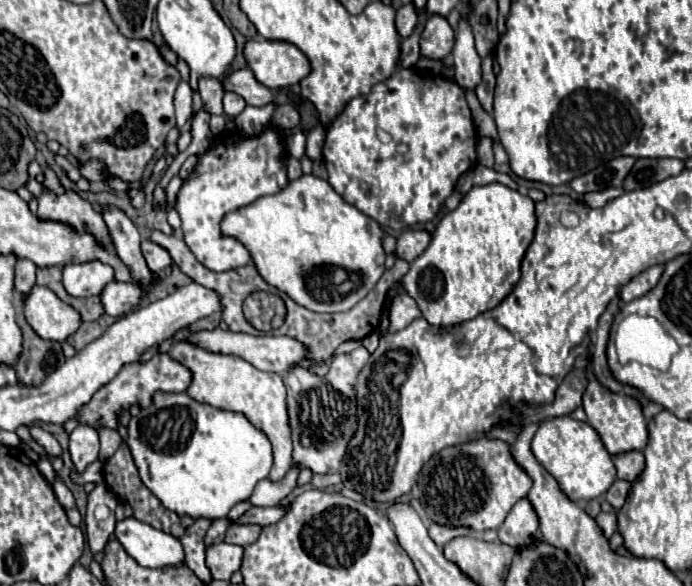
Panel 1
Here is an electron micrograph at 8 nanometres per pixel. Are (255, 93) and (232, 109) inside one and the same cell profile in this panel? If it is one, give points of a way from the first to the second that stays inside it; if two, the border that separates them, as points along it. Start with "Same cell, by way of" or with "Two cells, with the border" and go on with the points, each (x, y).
Two cells, with the border (225, 92), (232, 92), (236, 93), (236, 95), (241, 95), (247, 104)

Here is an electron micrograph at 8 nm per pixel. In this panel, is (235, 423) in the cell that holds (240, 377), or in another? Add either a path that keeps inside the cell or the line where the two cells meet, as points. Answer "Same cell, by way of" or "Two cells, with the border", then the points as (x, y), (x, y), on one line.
Two cells, with the border (198, 401), (198, 403), (205, 403), (218, 409), (245, 415), (246, 419), (256, 429), (260, 429), (264, 433), (270, 443)

